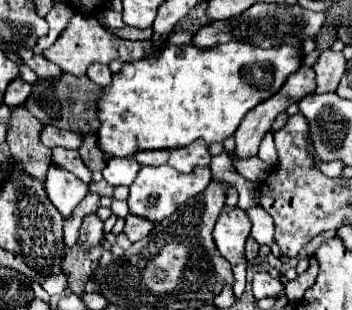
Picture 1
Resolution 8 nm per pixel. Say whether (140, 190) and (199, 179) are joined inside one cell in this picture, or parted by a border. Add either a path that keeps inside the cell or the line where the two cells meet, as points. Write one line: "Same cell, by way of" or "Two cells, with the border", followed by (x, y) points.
Same cell, by way of (153, 183), (192, 190)

